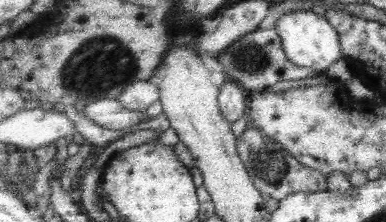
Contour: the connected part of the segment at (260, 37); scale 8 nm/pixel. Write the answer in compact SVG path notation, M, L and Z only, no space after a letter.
M264 26L249 33L249 35L245 35L245 37L241 37L223 55L219 55L218 61L223 64L226 77L230 80L237 80L245 88L245 91L249 92L250 96L267 92L270 87L281 83L281 81L293 83L300 79L326 75L317 69L309 69L309 67L293 63L285 51L283 38L276 27Z

